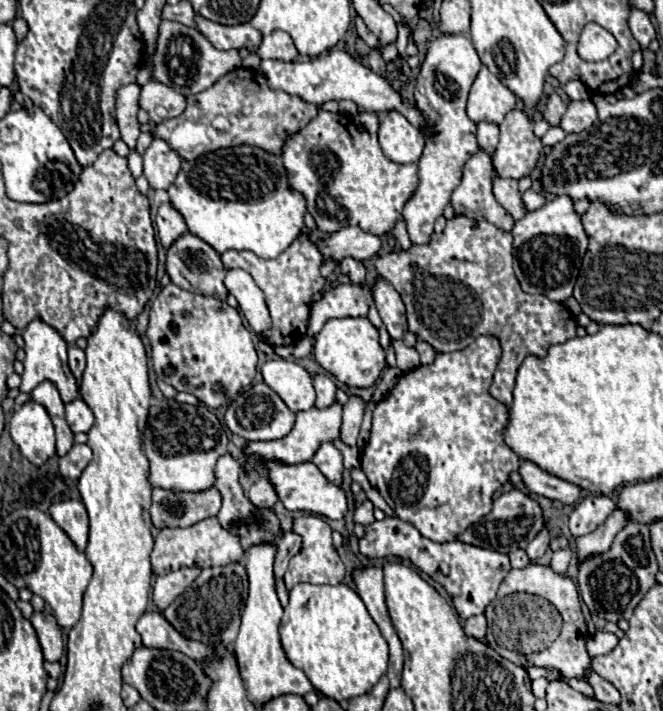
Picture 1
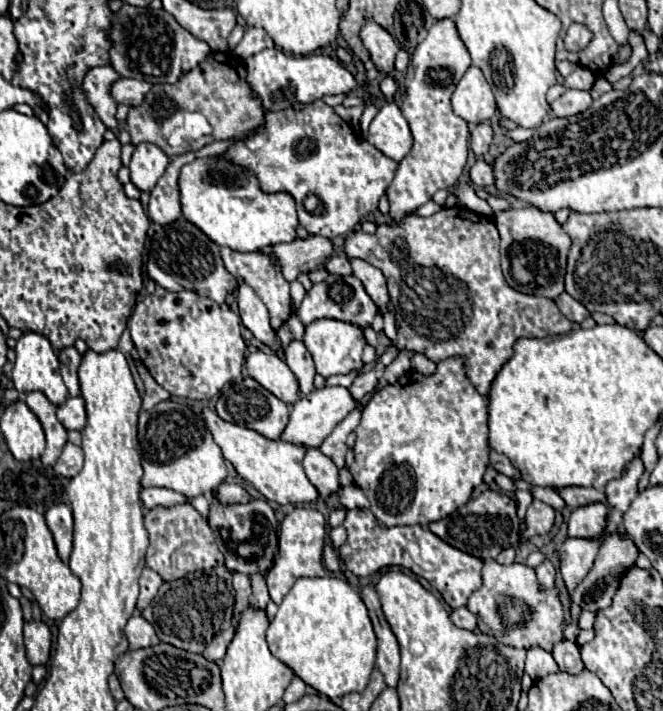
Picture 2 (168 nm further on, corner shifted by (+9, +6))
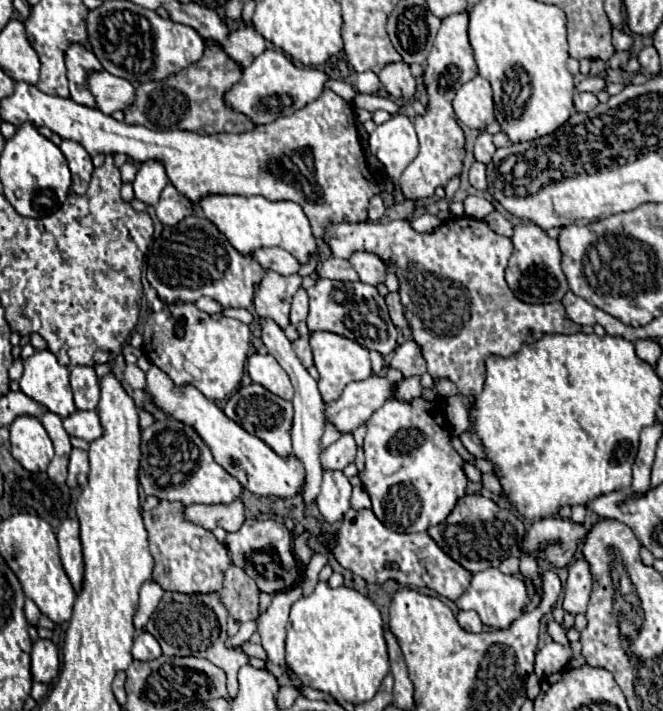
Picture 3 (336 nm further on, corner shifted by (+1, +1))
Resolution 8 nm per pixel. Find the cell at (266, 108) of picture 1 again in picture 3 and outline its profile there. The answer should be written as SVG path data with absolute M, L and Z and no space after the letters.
M209 43L203 59L183 69L179 75L171 75L171 79L165 79L163 83L141 83L137 87L135 103L123 111L125 123L145 125L153 131L183 129L201 135L251 131L255 129L255 123L225 103L227 89L239 83L241 75L241 67L223 51L223 47Z

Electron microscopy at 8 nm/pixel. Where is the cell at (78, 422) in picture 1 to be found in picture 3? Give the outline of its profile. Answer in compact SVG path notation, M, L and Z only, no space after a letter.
M75 411L63 419L63 425L69 435L81 437L85 441L95 441L103 433L97 411Z

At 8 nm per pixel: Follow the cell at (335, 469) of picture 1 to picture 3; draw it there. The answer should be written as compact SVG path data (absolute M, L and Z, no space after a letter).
M323 471L321 493L317 497L317 507L327 523L339 521L349 511L349 497L351 497L351 483L343 475L343 471Z

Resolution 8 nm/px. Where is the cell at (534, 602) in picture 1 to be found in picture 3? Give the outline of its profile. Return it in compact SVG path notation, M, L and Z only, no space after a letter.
M489 567L487 571L481 571L481 573L475 573L469 591L457 599L459 609L477 611L483 625L487 625L491 629L509 629L511 623L523 615L523 609L529 603L531 603L531 599L529 599L525 581L515 575L505 575L495 567Z

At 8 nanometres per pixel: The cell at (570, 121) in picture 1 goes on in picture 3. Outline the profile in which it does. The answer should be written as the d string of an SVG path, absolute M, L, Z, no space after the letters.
M575 93L573 103L575 103L575 109L577 109L579 113L587 113L587 111L595 109L599 101L597 101L597 97L595 97L593 93Z

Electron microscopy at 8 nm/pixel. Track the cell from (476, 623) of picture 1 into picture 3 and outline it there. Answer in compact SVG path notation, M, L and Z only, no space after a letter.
M459 611L457 621L469 633L481 633L483 631L483 623L475 611Z

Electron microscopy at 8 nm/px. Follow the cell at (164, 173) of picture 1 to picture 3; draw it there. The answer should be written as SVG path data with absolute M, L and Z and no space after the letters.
M149 159L147 163L139 165L137 177L133 181L135 197L141 199L145 205L155 205L167 183L169 179L167 179L167 171L163 163L157 159Z

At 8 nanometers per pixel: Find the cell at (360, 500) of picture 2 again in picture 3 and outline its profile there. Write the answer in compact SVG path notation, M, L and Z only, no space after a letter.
M355 487L355 489L353 489L353 495L351 495L351 507L353 507L353 509L365 509L365 507L371 507L369 495L365 493L363 487Z

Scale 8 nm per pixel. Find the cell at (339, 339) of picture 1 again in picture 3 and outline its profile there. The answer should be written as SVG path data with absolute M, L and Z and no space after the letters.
M315 331L315 333L311 333L309 343L311 343L311 349L313 349L315 367L317 367L319 375L321 375L319 391L321 391L325 401L337 399L347 383L371 377L369 351L363 345L359 345L357 341L351 341L351 339L343 337L343 335L335 335L335 333L329 333L329 331Z

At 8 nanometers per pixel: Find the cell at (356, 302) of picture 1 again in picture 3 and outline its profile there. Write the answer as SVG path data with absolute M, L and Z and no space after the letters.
M319 279L315 287L307 289L309 293L309 317L307 327L309 331L331 331L349 339L355 339L367 349L375 349L381 355L387 355L395 349L397 343L397 329L389 319L387 307L379 297L377 289L367 283L351 283L351 281L331 281Z

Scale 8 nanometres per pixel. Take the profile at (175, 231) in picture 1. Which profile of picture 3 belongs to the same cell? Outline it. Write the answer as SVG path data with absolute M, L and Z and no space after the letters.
M171 183L163 189L161 193L161 199L159 203L155 205L155 211L157 211L157 219L163 223L163 225L175 225L179 221L183 221L185 217L189 217L193 213L193 205L191 201L181 195Z

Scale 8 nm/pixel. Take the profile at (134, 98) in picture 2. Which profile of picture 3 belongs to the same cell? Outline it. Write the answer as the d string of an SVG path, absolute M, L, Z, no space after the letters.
M107 71L91 75L89 87L95 95L97 109L105 115L111 115L117 109L127 109L135 103L135 87L127 79L119 79Z

